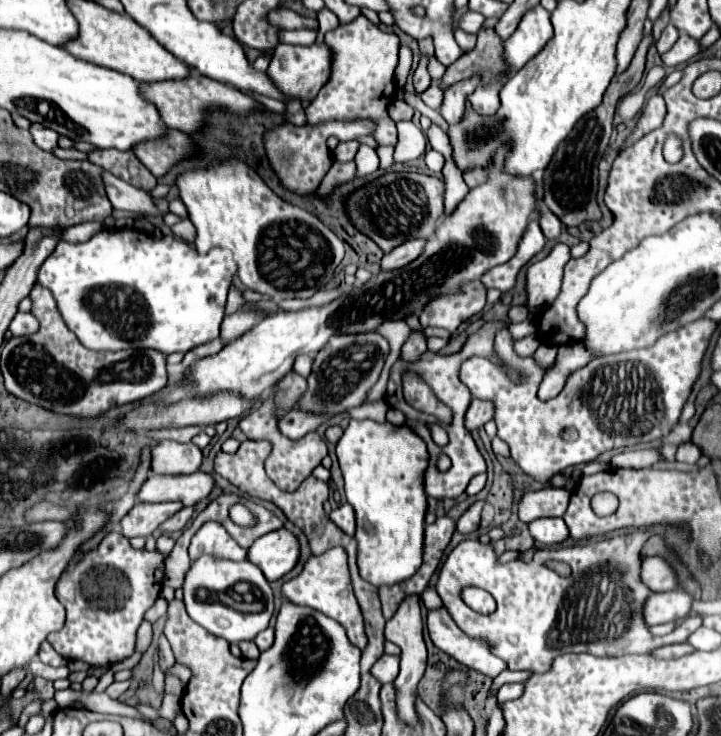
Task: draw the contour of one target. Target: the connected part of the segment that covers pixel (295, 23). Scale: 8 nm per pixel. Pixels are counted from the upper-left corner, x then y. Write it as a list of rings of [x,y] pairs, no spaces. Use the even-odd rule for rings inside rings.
[[[278,9],[270,13],[270,23],[278,23],[278,27],[286,29],[300,29],[300,27],[318,27],[316,19],[310,19],[306,15],[298,15],[288,9]]]

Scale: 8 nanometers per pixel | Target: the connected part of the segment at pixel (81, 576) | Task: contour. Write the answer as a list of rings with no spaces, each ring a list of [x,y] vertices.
[[[110,531],[100,547],[72,559],[56,583],[56,597],[66,607],[64,629],[52,633],[48,641],[70,659],[94,669],[108,669],[128,659],[136,647],[136,631],[144,613],[154,605],[164,577],[164,557],[158,551],[132,549],[126,537]]]

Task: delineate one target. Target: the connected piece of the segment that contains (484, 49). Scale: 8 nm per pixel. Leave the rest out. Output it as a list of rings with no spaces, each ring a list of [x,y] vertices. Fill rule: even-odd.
[[[480,29],[476,47],[448,67],[442,83],[458,83],[476,73],[482,75],[482,83],[490,83],[504,71],[506,65],[502,61],[502,41],[494,33],[494,29]]]

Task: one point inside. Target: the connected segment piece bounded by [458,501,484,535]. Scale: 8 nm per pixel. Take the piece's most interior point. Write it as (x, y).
(469, 522)

